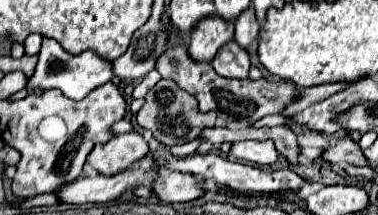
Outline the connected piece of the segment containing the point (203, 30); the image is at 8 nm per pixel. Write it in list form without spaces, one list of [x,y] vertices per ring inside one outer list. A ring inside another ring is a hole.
[[[206,17],[206,21],[200,21],[194,31],[192,39],[188,43],[188,53],[198,63],[210,63],[214,61],[218,49],[234,39],[234,23],[224,21],[220,17]]]

